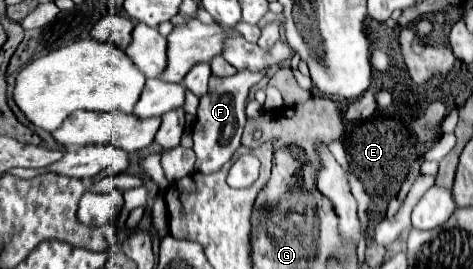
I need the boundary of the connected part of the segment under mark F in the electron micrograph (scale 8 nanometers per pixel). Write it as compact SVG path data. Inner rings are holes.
M248 70L236 72L234 76L228 78L210 78L210 92L200 100L198 116L192 128L192 140L194 140L194 152L196 152L196 170L202 174L212 174L218 172L238 150L240 146L240 136L246 124L244 108L246 108L246 98L248 92L254 84L258 84L264 74L252 74Z

